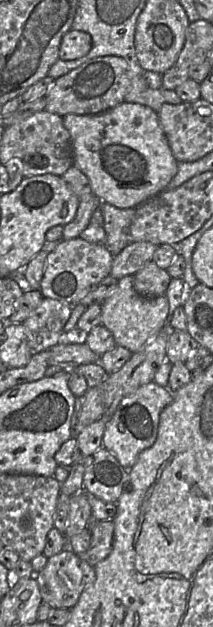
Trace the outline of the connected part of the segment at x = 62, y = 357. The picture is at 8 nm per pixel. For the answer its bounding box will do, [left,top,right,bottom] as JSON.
[48,342,100,373]

